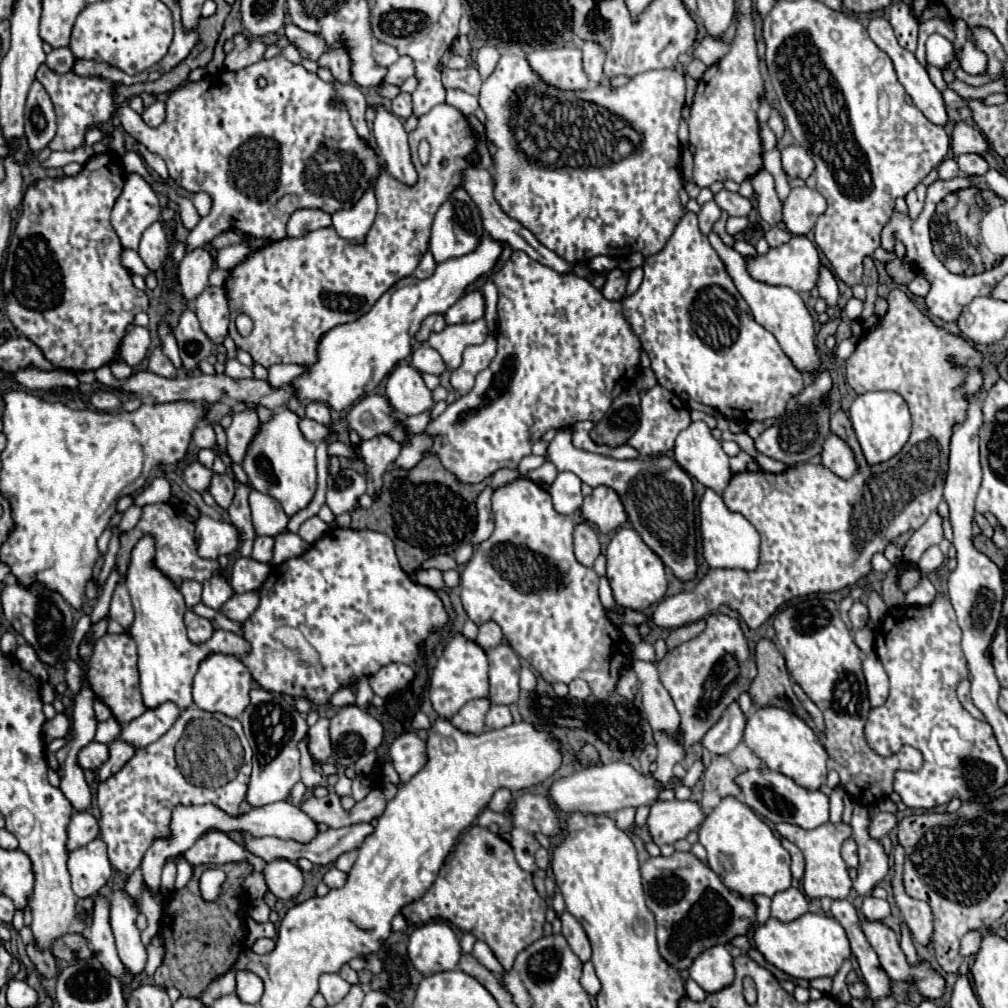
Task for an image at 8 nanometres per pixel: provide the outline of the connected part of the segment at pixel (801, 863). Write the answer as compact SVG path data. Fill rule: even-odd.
M785 838L781 842L789 850L789 854L791 854L791 874L793 874L793 878L801 880L803 878L803 868L805 868L805 860L803 860L801 850L795 844L791 844L789 840L785 840Z

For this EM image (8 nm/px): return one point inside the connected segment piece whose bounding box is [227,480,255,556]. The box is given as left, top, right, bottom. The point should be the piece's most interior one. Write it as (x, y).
(239, 510)

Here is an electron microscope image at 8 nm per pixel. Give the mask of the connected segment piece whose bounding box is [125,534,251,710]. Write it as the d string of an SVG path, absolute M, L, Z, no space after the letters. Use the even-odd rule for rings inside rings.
M149 534L143 536L131 550L131 560L125 574L125 586L131 594L135 608L135 622L129 634L139 648L141 694L147 708L171 700L181 710L185 710L191 704L191 684L193 684L193 674L197 672L197 662L201 662L201 658L205 658L209 650L225 650L225 654L237 654L237 656L245 656L251 650L245 638L225 630L215 630L213 638L205 642L205 646L193 646L193 642L189 642L183 624L183 614L187 610L185 602L175 582L155 566L155 540Z

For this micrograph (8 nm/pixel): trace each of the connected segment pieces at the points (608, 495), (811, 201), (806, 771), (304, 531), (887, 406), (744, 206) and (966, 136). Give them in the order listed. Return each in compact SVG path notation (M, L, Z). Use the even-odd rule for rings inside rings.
M599 486L593 488L593 492L583 500L581 506L581 518L585 522L591 522L597 526L599 532L607 534L627 522L627 514L621 506L621 500L613 490Z
M807 186L791 188L791 194L783 204L783 222L791 234L807 234L825 208L827 202L817 190Z
M759 708L747 718L743 742L751 748L751 752L765 762L765 766L773 772L789 776L795 784L805 790L819 790L829 770L833 769L833 760L827 754L827 748L817 738L817 734L795 714L781 708Z
M318 516L311 517L306 520L298 531L299 536L308 542L314 544L325 532L329 529L328 525L324 523Z
M865 392L851 404L851 422L867 458L867 464L879 464L893 458L909 440L911 416L905 400L897 392Z
M725 188L715 194L715 202L721 210L727 210L729 216L747 216L753 210L751 198L745 198L739 192L729 192Z
M959 122L955 124L953 128L953 134L951 134L951 152L955 156L959 154L983 154L987 150L987 140L981 136L979 130L971 128L969 124L965 122Z

